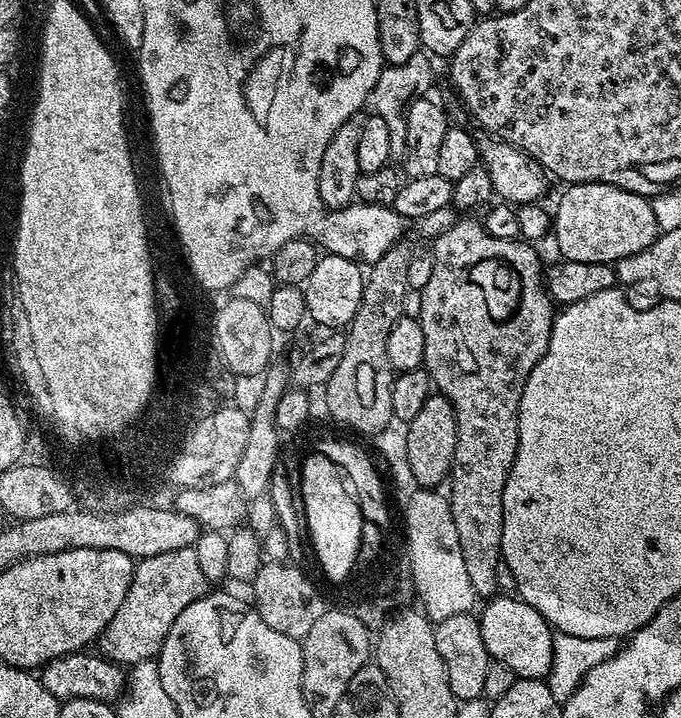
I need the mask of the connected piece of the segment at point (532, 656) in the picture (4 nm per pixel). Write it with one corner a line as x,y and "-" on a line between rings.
497,594
485,603
488,605
484,609
479,609
482,642
486,642
489,657
498,663
505,663
517,678
544,680
554,658
554,629
545,622
542,614
538,614
538,610
534,610
534,606
512,596

